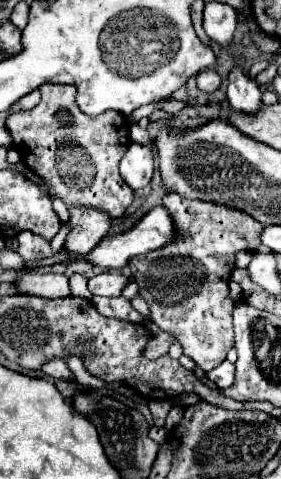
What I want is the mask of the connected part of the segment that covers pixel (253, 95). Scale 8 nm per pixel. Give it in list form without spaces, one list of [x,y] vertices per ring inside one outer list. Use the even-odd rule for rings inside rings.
[[[235,57],[237,61],[237,69],[231,71],[229,75],[229,87],[227,87],[227,97],[229,97],[229,105],[235,111],[241,113],[253,113],[257,107],[263,105],[261,97],[261,89],[257,87],[255,81],[251,81],[245,73],[243,73],[243,57]]]

